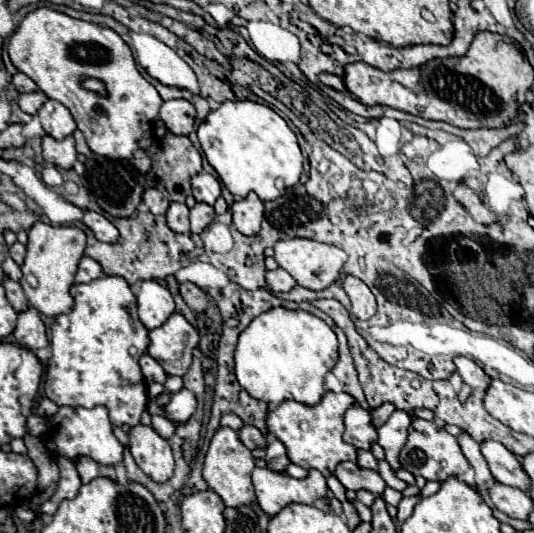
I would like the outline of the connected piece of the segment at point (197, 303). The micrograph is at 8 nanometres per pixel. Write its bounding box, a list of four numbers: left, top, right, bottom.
[179,283,207,313]

